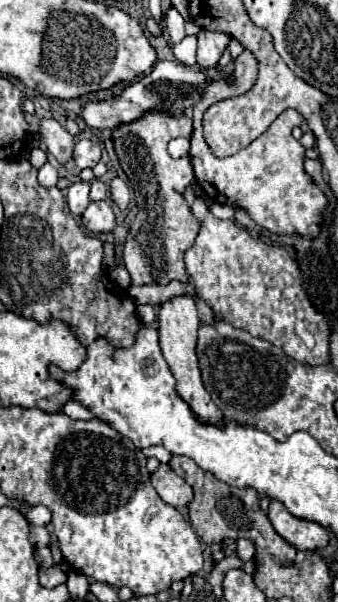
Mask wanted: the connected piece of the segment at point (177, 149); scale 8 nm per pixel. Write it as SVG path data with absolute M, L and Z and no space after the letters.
M175 138L169 142L169 154L173 158L187 156L187 148L189 148L189 138Z

